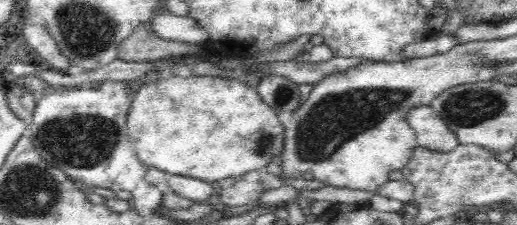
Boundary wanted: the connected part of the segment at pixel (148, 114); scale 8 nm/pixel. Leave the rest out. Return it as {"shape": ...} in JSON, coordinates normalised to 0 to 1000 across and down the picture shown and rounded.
{"shape":[[[333,338],[275,373],[257,427],[246,516],[246,604],[275,729],[323,778],[362,782],[391,809],[466,791],[544,702],[551,649],[549,564],[538,502],[518,471],[493,382],[464,351],[422,338]]]}

